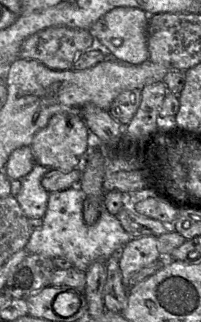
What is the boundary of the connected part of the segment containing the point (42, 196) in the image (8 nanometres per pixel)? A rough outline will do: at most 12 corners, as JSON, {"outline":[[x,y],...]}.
{"outline":[[38,163],[21,178],[16,195],[28,218],[43,218],[49,192],[51,169]]}

